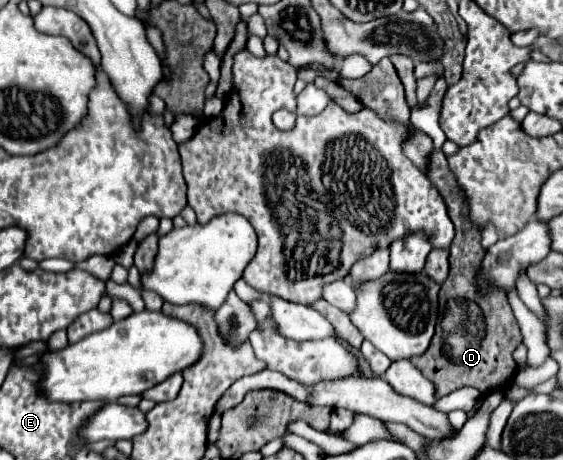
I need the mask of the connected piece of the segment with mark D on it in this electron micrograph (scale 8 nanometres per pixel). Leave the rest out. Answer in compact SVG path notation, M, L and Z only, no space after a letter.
M433 150L429 154L427 178L447 204L449 218L455 224L455 238L451 242L449 276L439 290L439 320L435 336L429 350L421 358L411 358L411 362L421 370L421 374L425 374L425 378L433 380L439 398L463 386L475 386L481 390L481 394L489 394L509 386L515 378L517 364L513 360L513 350L521 344L519 324L507 296L501 290L493 288L489 296L479 296L473 286L473 276L481 264L481 258L485 256L481 232L473 230L473 226L469 226L469 218L465 218L465 198L461 198L461 190L457 190L457 182L443 152Z

